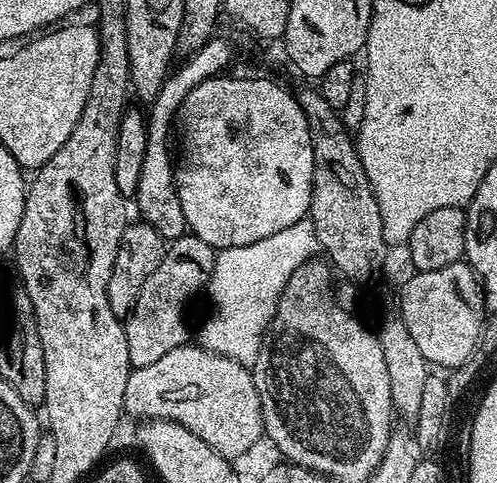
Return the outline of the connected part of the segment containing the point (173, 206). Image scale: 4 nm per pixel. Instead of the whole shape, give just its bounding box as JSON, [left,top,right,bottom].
[132,115,188,241]

